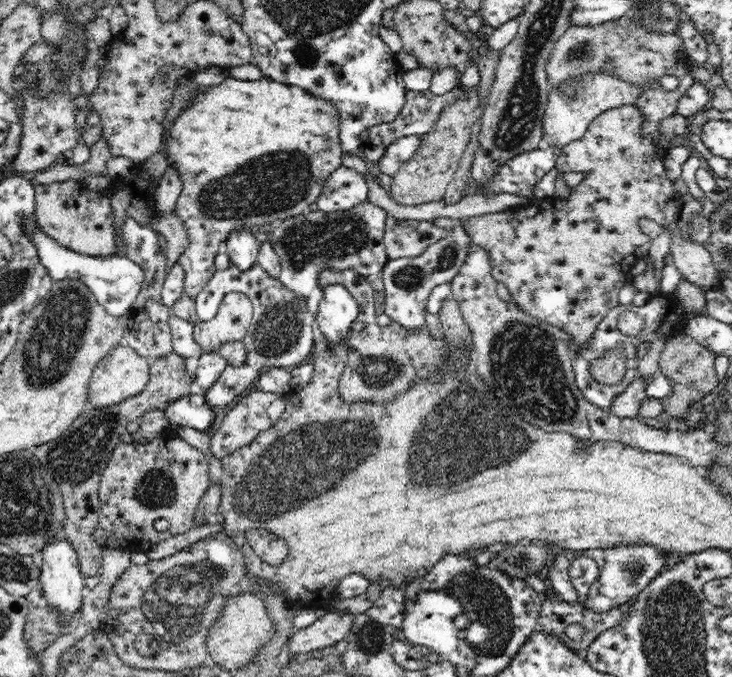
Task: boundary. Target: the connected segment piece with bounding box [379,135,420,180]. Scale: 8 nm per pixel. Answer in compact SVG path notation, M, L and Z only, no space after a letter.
M420 135L403 136L392 142L379 160L381 177L385 180L392 178L399 167L412 158L418 146L420 146Z

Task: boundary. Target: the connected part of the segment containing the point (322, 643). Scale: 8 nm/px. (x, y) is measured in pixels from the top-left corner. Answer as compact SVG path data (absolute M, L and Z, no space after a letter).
M331 610L289 638L289 656L301 656L327 646L341 645L352 630L354 618L355 614Z

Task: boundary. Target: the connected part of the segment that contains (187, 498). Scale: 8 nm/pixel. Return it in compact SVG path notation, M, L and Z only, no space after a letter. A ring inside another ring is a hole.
M161 436L147 443L119 443L110 462L106 465L100 480L99 522L94 530L94 538L101 549L114 548L122 551L146 552L153 544L169 540L172 536L188 532L194 527L195 512L202 496L210 486L208 463L204 454L180 438L162 438ZM166 518L169 527L166 531L156 531L154 522Z

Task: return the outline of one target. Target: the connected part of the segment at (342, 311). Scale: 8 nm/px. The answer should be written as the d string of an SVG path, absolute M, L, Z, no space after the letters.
M330 284L323 291L324 298L318 304L317 317L315 318L316 327L326 336L328 345L333 351L344 354L348 348L347 340L350 335L350 326L359 316L359 305L345 286L340 284Z

